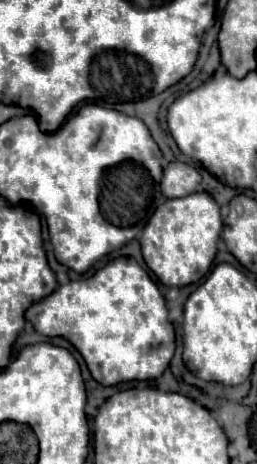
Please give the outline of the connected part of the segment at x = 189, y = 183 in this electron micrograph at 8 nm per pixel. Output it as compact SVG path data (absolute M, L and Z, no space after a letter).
M172 161L166 169L164 169L164 177L162 177L162 195L164 197L186 197L194 191L200 189L200 173L186 163L180 161Z

